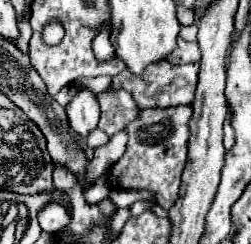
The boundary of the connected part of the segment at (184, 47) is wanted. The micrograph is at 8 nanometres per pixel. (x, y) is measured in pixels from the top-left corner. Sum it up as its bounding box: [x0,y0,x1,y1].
[167,39,201,65]

